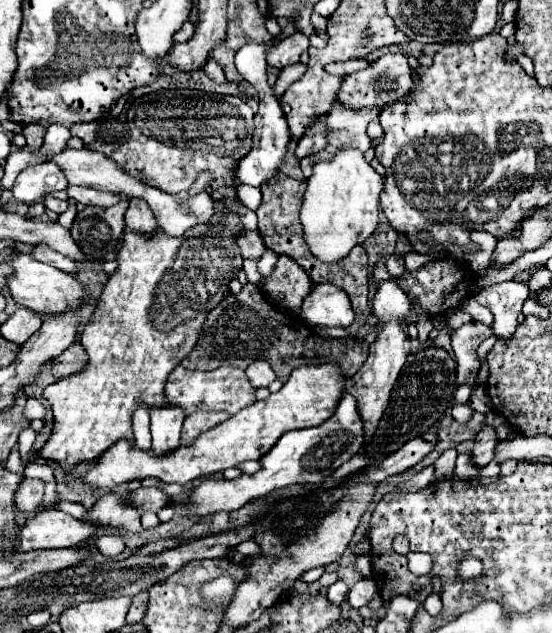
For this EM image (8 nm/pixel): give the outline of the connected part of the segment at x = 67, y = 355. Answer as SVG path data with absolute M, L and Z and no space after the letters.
M72 343L72 347L68 347L52 361L54 377L62 379L68 375L76 375L74 371L80 371L80 367L84 367L84 359L88 359L88 355L84 355L84 347L80 343Z

